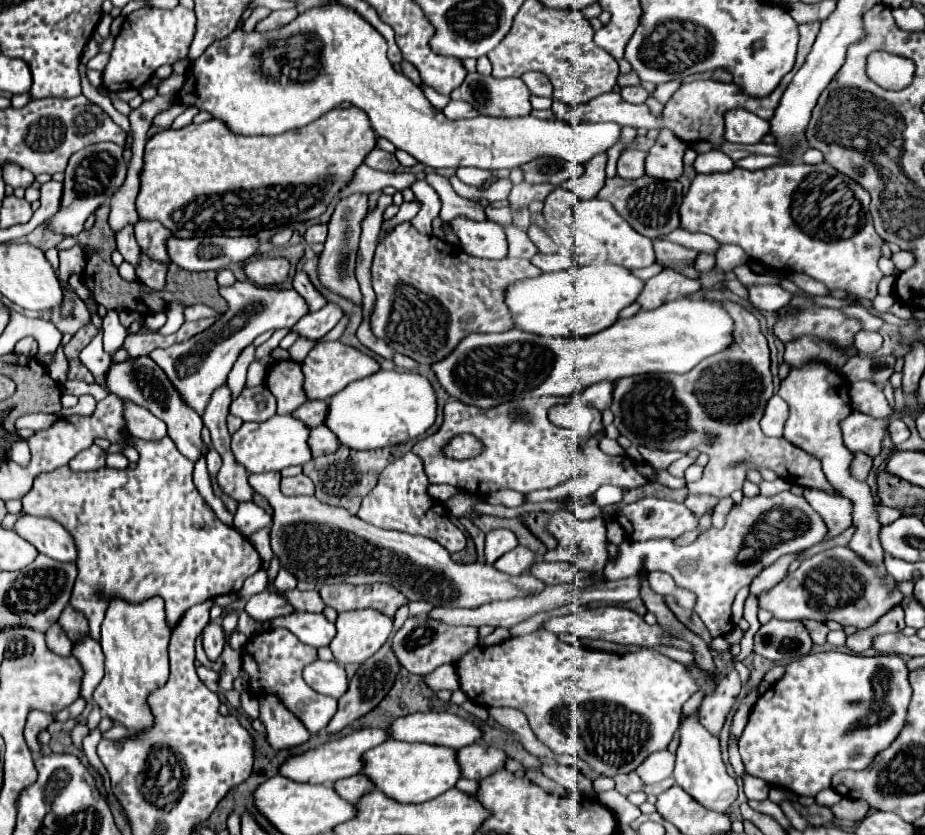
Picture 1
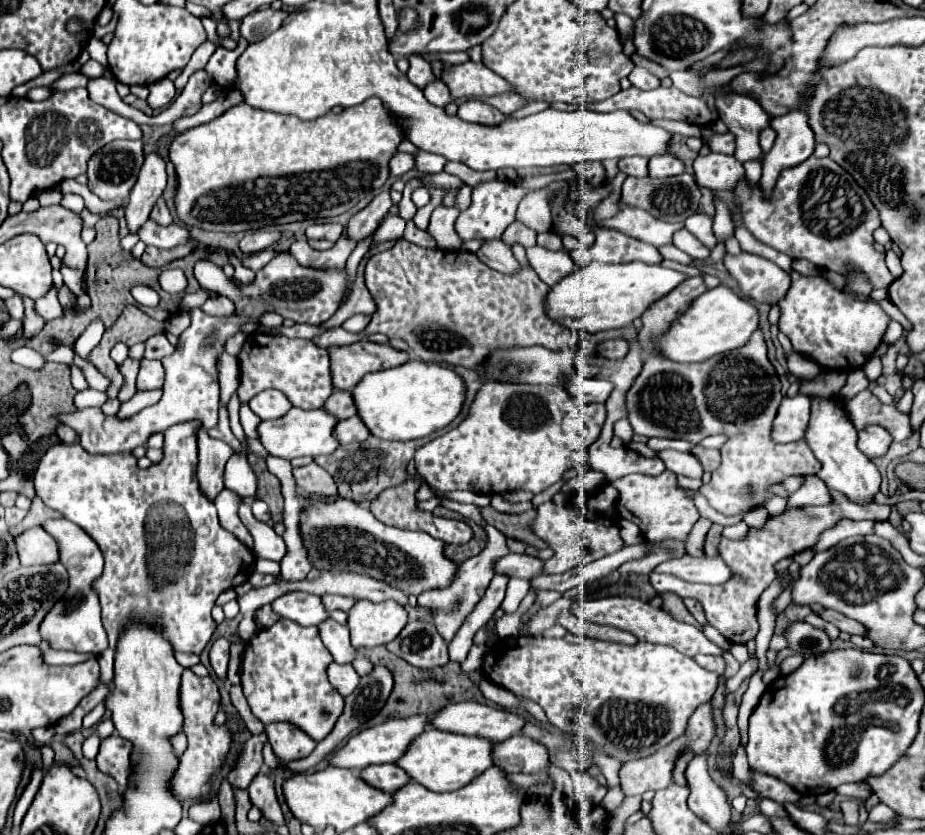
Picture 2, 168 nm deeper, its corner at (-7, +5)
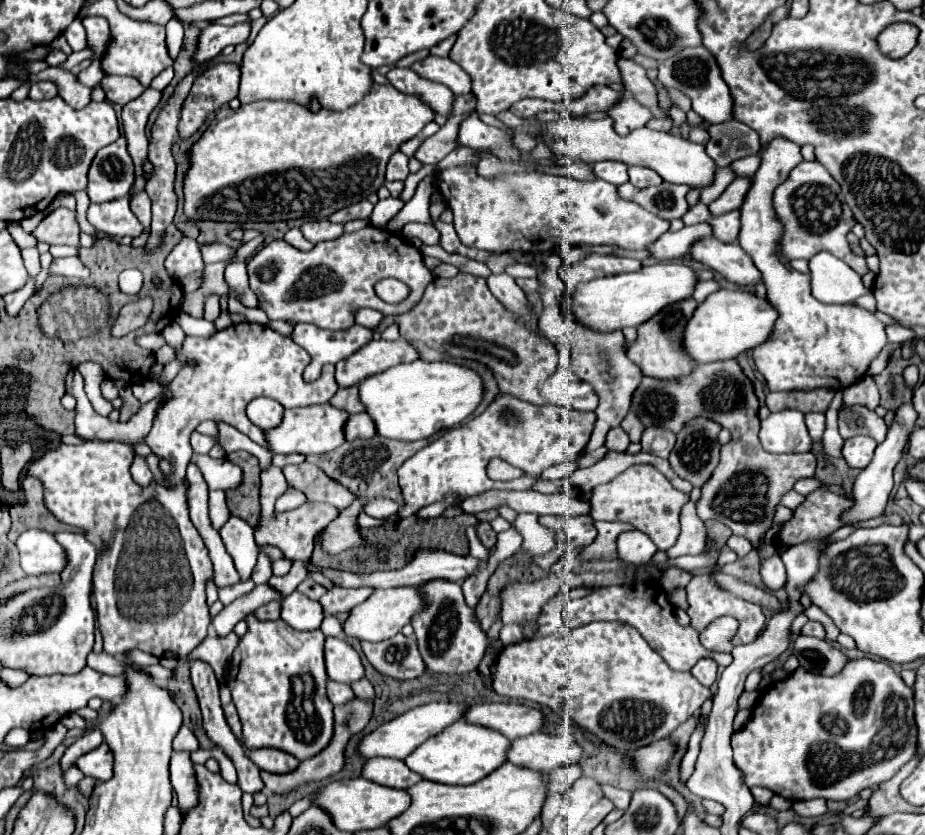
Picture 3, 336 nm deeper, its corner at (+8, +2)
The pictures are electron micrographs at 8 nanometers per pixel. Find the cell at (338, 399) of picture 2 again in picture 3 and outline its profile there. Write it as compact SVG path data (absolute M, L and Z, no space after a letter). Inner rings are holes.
M348 386L348 388L340 388L336 392L336 396L330 400L332 406L336 408L342 408L350 414L358 414L358 412L364 412L364 406L360 404L360 398L358 398L358 386Z

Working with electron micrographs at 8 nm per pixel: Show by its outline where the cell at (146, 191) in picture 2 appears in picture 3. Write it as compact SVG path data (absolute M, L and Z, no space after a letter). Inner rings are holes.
M146 88L136 100L130 100L122 108L122 126L124 126L124 136L128 142L128 152L134 160L136 166L136 184L132 192L138 192L140 188L144 190L144 178L142 178L142 162L148 158L148 138L146 138L146 122L150 112L158 106L162 98L162 92L154 88Z

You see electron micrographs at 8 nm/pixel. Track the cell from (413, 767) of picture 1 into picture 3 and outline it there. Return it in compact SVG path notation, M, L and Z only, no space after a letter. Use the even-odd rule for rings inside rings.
M462 720L446 728L442 734L432 736L424 744L420 744L420 748L416 748L416 752L406 758L406 764L426 780L464 786L474 784L500 768L508 760L510 744L512 740L504 738L500 732Z

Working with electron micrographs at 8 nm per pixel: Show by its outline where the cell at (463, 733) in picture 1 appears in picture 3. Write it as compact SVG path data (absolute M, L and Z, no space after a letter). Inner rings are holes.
M514 702L478 704L466 712L466 722L482 724L486 728L502 732L510 740L516 740L520 736L540 732L544 726L544 714L538 708Z

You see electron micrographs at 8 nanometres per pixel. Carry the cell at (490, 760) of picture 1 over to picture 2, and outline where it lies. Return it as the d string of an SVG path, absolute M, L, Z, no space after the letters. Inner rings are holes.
M523 735L495 743L491 755L495 757L495 767L505 773L537 773L549 765L547 749Z

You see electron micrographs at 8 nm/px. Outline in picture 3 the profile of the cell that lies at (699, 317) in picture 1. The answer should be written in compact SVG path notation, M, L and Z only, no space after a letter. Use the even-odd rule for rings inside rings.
M718 290L710 294L688 320L684 332L684 348L694 360L702 364L730 360L764 344L772 336L776 318L778 312L766 298L758 298L746 290Z

